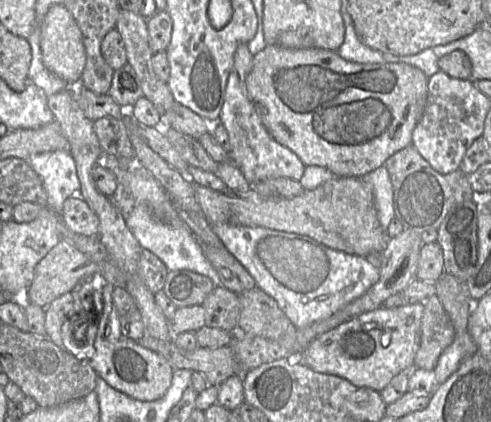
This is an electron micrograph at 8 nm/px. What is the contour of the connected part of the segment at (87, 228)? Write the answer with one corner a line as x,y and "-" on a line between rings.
73,195
64,201
62,219
77,234
91,237
99,234
99,218
80,195

